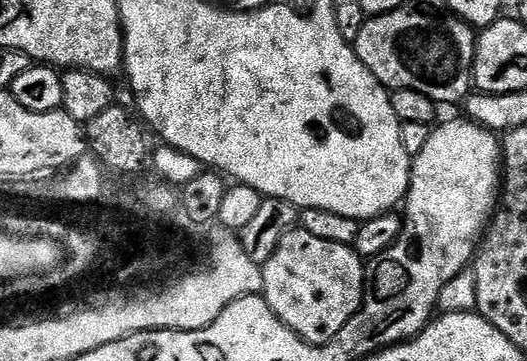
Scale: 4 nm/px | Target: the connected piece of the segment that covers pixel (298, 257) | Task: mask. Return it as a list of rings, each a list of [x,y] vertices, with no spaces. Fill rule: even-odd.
[[[300,227],[292,229],[275,247],[275,255],[261,266],[263,287],[261,293],[265,302],[275,311],[275,315],[288,329],[295,331],[311,345],[327,345],[331,339],[343,331],[349,319],[360,311],[362,302],[367,296],[367,265],[359,256],[353,245],[327,243],[311,235],[311,231]]]

